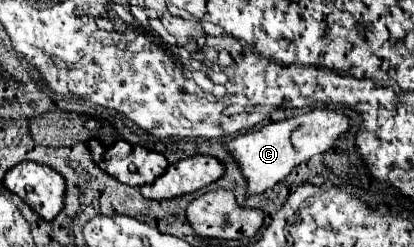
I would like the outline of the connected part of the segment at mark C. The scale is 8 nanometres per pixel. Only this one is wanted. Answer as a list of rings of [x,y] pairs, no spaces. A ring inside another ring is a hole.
[[[314,108],[306,114],[292,116],[282,122],[272,122],[262,126],[260,130],[252,130],[246,134],[236,136],[234,140],[226,142],[226,150],[236,160],[248,190],[246,194],[262,194],[264,190],[272,188],[276,182],[284,180],[296,166],[308,162],[316,154],[324,154],[334,140],[348,130],[348,118],[328,108]]]

